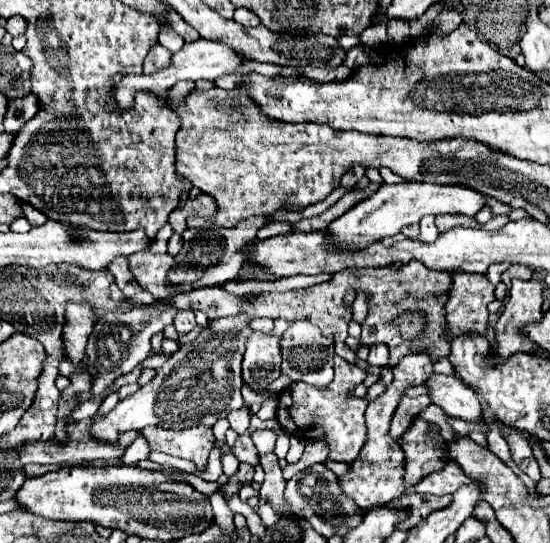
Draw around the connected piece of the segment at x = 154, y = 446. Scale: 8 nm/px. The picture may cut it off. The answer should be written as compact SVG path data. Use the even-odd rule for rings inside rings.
M202 424L196 426L196 428L180 430L180 432L172 432L172 430L152 426L152 428L142 430L142 434L146 436L150 450L188 458L198 468L204 468L204 464L208 460L208 452L212 450L212 442L214 442L212 428L202 426Z

